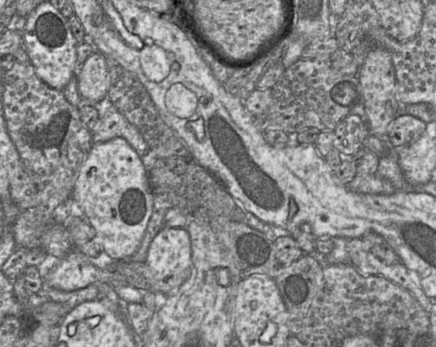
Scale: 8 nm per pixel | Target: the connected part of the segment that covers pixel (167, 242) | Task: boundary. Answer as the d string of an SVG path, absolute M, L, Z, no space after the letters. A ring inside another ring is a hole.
M163 226L151 241L145 263L154 277L154 291L171 295L192 273L191 240L185 228Z

